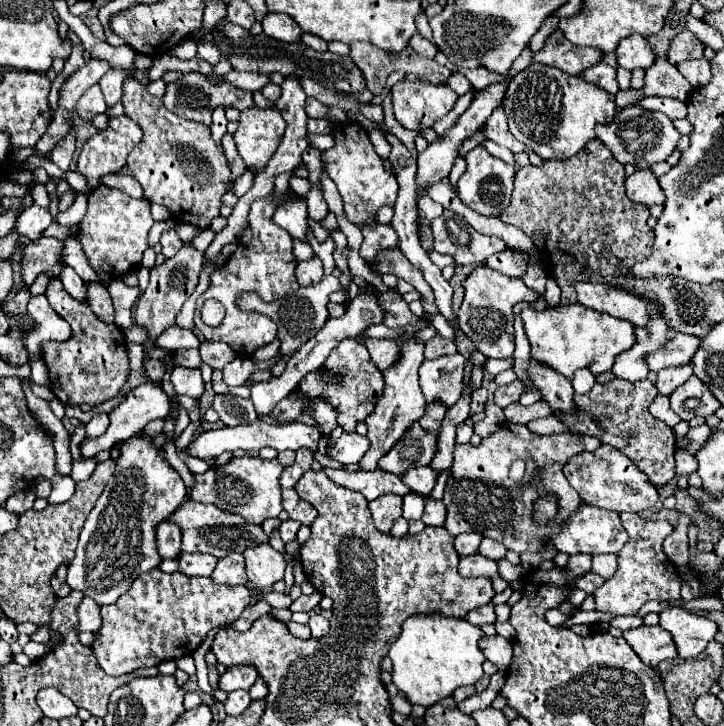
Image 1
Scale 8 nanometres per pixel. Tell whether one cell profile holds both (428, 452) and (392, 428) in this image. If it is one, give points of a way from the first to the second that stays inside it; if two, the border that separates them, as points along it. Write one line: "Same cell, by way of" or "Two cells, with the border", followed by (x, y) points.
Two cells, with the border (379, 468), (379, 460), (394, 448), (394, 445), (406, 434), (406, 431), (410, 430), (410, 427), (419, 424)

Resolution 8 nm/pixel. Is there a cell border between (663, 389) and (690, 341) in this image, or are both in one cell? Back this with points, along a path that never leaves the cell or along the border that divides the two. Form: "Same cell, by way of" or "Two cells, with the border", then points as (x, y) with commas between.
Two cells, with the border (658, 374), (660, 371), (669, 369), (670, 367), (683, 367), (687, 364), (690, 364), (691, 362)

